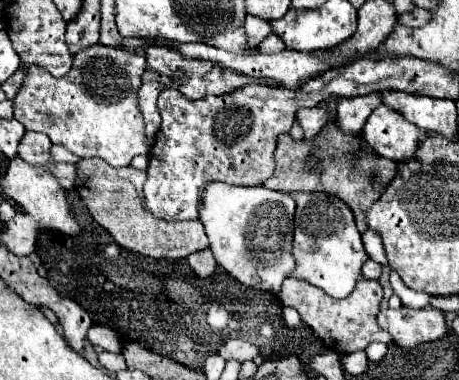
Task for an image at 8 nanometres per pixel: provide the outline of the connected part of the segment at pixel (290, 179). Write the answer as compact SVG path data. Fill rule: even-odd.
M327 123L321 129L321 133L315 135L315 139L311 141L293 141L287 133L279 135L273 159L277 167L273 177L263 183L267 189L275 189L281 193L293 193L293 191L331 193L343 199L351 207L351 211L355 213L357 229L361 233L367 229L367 221L365 221L367 207L381 197L387 183L391 183L391 179L395 177L395 163L391 159L375 155L375 151L365 143L361 135L345 135L333 123ZM313 149L319 149L319 163L317 167L309 169L305 165L305 159Z

